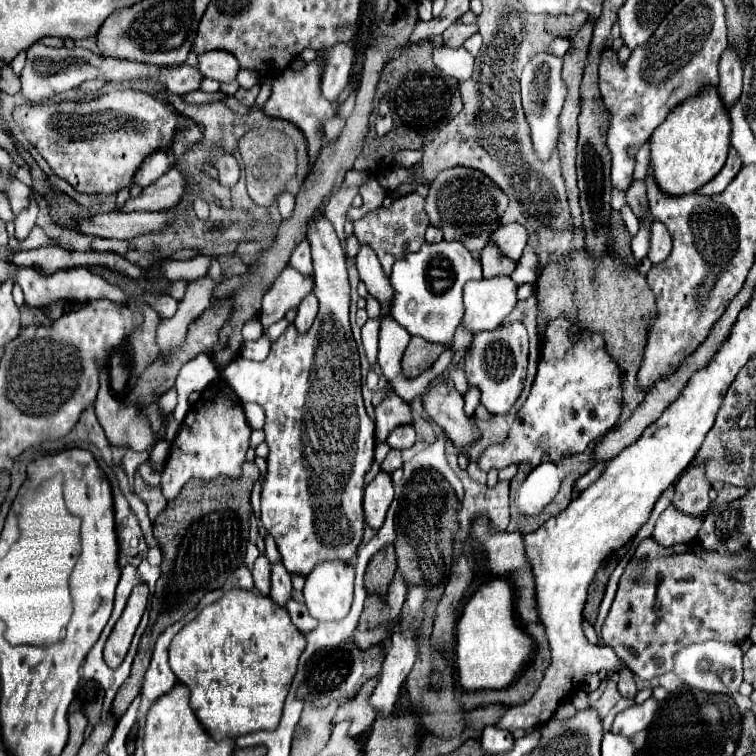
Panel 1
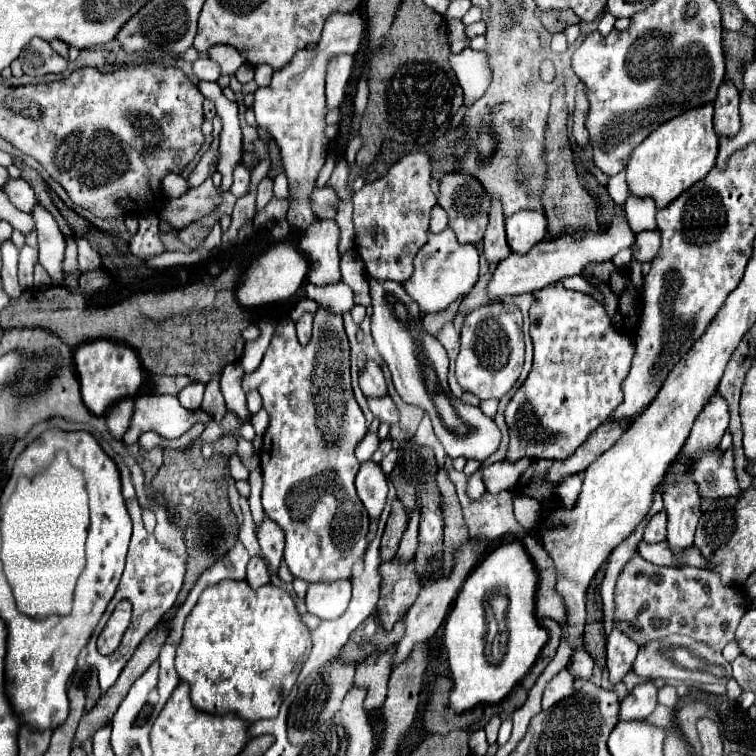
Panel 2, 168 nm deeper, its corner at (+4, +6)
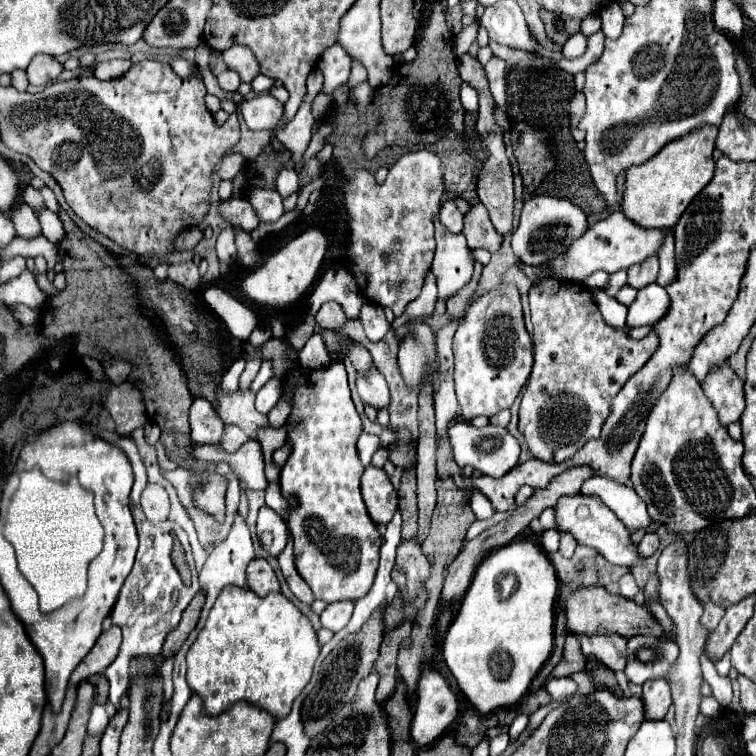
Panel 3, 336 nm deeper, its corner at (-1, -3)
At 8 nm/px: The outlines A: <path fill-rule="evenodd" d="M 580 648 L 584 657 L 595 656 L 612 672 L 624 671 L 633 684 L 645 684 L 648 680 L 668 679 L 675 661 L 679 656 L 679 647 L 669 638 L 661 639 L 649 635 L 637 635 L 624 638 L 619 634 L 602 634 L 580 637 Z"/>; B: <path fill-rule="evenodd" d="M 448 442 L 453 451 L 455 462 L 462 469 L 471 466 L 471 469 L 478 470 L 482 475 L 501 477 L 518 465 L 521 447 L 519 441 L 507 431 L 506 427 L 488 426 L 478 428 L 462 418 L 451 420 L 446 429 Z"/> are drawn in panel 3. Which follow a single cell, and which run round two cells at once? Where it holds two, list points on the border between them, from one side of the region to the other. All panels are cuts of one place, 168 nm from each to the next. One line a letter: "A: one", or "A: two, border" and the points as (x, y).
A: two, border (628, 638), (625, 647), (627, 662), (624, 670)
B: one

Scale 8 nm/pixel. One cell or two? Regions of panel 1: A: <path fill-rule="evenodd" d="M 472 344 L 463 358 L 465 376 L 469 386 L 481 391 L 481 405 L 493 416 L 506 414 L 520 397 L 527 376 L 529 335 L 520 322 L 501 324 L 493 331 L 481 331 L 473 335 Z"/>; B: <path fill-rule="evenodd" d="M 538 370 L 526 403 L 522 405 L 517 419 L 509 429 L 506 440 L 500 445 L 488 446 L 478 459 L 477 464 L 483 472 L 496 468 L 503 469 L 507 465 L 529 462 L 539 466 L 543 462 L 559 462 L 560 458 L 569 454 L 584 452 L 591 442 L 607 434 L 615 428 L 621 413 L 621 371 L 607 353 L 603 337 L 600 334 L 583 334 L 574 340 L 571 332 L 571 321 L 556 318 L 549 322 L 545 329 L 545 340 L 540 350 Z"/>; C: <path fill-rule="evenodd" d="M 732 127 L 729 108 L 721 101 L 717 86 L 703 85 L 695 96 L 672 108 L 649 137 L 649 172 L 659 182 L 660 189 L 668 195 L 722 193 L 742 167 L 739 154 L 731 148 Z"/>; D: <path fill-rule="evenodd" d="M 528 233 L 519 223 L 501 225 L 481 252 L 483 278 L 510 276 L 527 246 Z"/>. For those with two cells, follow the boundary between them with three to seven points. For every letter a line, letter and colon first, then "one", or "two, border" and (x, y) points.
A: one
B: one
C: two, border (730, 147), (721, 168), (712, 178), (694, 191)
D: two, border (487, 245), (494, 245), (501, 253), (515, 262)

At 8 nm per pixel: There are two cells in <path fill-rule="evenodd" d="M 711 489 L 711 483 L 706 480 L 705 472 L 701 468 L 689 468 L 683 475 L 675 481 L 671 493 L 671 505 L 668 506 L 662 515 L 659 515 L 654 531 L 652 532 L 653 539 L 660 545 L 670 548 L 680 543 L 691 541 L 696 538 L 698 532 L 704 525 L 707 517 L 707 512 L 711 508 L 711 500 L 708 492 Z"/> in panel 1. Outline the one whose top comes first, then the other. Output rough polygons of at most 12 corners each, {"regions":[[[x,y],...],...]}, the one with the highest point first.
{"regions":[[[701,468],[675,481],[671,504],[689,516],[711,508]],[[672,504],[651,536],[668,548],[696,538],[707,514],[689,516]]]}

